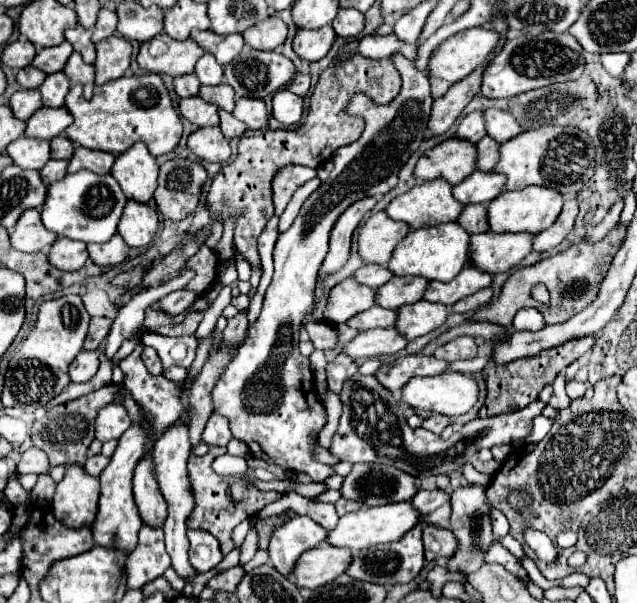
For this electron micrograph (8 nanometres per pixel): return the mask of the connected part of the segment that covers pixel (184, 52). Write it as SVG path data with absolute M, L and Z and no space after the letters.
M165 32L161 34L163 42L169 46L167 54L161 54L157 58L153 58L149 54L149 44L141 44L137 62L143 70L155 72L155 74L169 74L169 76L183 76L183 74L191 74L195 70L197 60L205 54L205 50L201 50L201 46L197 46L191 38L189 40L173 40L169 38Z

